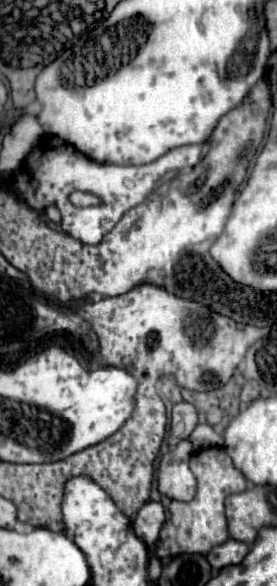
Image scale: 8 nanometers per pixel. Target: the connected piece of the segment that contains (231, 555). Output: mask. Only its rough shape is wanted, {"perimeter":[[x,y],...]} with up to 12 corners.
{"perimeter":[[237,540],[215,546],[207,560],[213,570],[241,564],[249,546]]}

